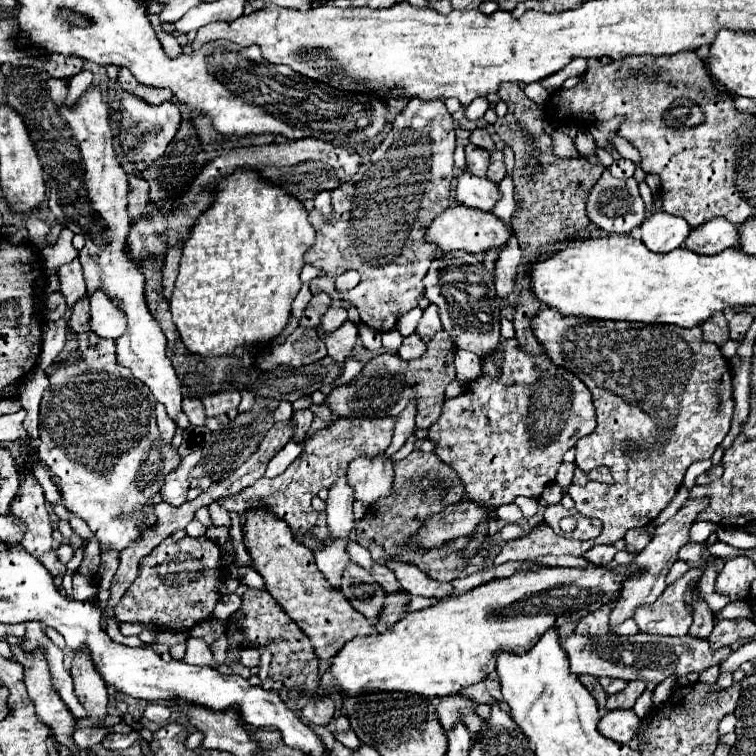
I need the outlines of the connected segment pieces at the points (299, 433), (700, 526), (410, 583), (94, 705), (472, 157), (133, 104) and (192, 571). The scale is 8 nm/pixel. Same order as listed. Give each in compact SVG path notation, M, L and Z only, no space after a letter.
M304 409L304 411L298 411L294 413L292 417L296 421L296 433L294 433L294 441L296 443L302 443L306 433L310 431L310 425L312 425L312 419L314 419L314 413L310 409Z
M702 521L696 522L692 525L690 530L690 540L703 540L706 541L711 533L715 532L718 528L718 525Z
M388 559L386 567L396 575L402 589L408 591L410 595L424 595L424 597L444 599L452 593L452 583L434 581L412 563L404 563L404 561L398 561L398 559Z
M80 649L72 659L72 679L78 701L90 713L90 719L104 719L108 711L108 691L100 673L92 665L92 657Z
M468 143L466 145L466 163L468 163L468 171L472 175L478 177L486 177L486 169L488 169L488 161L490 161L490 153Z
M124 95L122 105L118 109L122 113L122 119L118 123L118 139L122 145L122 153L128 163L134 163L138 171L144 171L152 161L164 155L168 143L174 139L182 121L180 109L172 101L162 105L148 105L136 95Z
M206 535L202 537L184 537L184 539L172 539L166 537L150 555L146 555L140 563L138 577L130 585L130 589L124 593L124 597L114 607L116 621L130 621L140 623L148 631L154 629L192 629L194 625L210 619L212 609L216 607L220 595L216 593L216 585L222 581L222 569L220 569L220 547L210 541Z

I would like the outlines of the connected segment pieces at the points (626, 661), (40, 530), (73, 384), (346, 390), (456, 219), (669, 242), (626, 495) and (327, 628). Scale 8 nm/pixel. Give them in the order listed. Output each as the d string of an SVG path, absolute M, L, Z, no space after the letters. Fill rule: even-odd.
M606 633L604 637L580 637L580 635L566 635L560 637L560 645L570 661L570 673L574 675L594 675L594 677L616 677L624 681L642 679L660 683L670 675L684 677L692 671L702 673L704 669L722 663L730 649L712 651L708 641L700 641L692 635L684 637L660 637L660 635L646 635L638 633L632 637L620 637L616 633Z
M34 475L24 477L20 483L20 489L16 497L12 499L12 509L8 511L14 519L22 521L26 525L26 533L20 541L20 545L40 559L40 563L56 577L64 575L66 567L58 561L56 551L52 549L52 525L48 519L46 499L42 493L40 483L34 479Z
M80 333L78 339L66 343L54 363L54 371L48 377L50 387L44 391L40 405L38 457L50 469L52 479L56 479L54 483L60 489L66 509L82 517L104 547L122 551L132 541L140 539L138 523L144 515L146 501L160 491L164 477L180 465L178 449L160 441L154 413L156 399L142 381L132 377L130 369L116 363L116 343L112 339L100 337L98 343L92 345L88 335ZM72 351L78 351L80 363L64 365Z
M438 331L430 341L424 357L404 361L398 353L382 353L366 363L366 367L348 385L334 387L326 397L332 417L396 417L412 399L420 415L420 429L428 429L440 417L444 403L444 389L456 379L454 369L456 345L448 331Z
M456 205L448 207L444 213L440 213L432 225L426 231L426 239L430 243L436 243L442 251L466 251L466 253L484 253L494 247L504 247L508 239L512 237L510 227L500 221L494 213L478 211L478 209L468 209L466 205Z
M658 211L652 217L644 219L640 225L642 243L654 253L670 253L682 247L684 239L690 235L690 225L676 215Z
M542 309L530 319L530 327L538 343L544 347L548 359L554 365L570 369L590 389L596 407L596 431L576 443L576 465L582 471L594 467L608 467L614 475L614 483L594 483L584 487L570 487L576 509L582 515L596 517L604 523L602 533L594 541L578 541L554 535L554 531L540 523L528 537L508 541L494 565L508 561L530 561L542 555L574 555L582 557L590 547L598 543L616 543L628 529L650 525L664 507L672 501L682 485L686 469L694 461L710 459L714 449L722 443L730 429L734 399L732 399L732 369L722 357L720 347L702 341L702 329L676 327L676 325L632 325L628 321L588 321L588 317L564 317L556 309Z
M252 509L252 513L244 513L244 519L246 519L244 529L242 529L244 545L254 561L252 563L254 569L264 577L266 591L284 607L284 611L310 637L318 659L322 659L322 661L332 659L340 651L340 647L344 647L344 643L348 643L350 639L354 639L358 635L376 635L378 633L378 629L362 613L356 613L356 609L352 609L352 605L348 605L348 599L340 591L332 589L332 585L326 581L326 577L316 567L314 553L298 537L292 537L292 533L288 533L288 525L284 525L284 521L280 521L278 517L272 517L270 513L264 513L264 509Z

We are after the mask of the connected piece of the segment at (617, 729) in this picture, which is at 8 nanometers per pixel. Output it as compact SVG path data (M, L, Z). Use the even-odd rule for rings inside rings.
M608 711L598 723L598 731L616 743L630 743L638 727L640 719L634 711Z

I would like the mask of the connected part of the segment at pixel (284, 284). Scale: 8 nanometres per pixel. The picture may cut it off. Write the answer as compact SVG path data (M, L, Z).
M238 169L226 177L220 183L216 201L212 201L212 209L200 213L190 239L184 243L178 279L170 297L172 319L188 351L202 357L216 357L232 355L244 343L274 341L290 319L290 305L302 287L302 257L314 245L314 239L316 233L308 221L308 213L296 197L264 181L252 169Z

